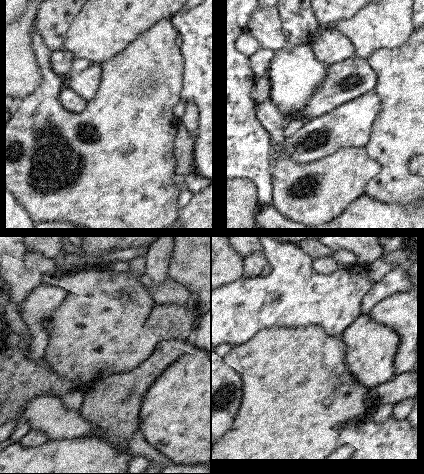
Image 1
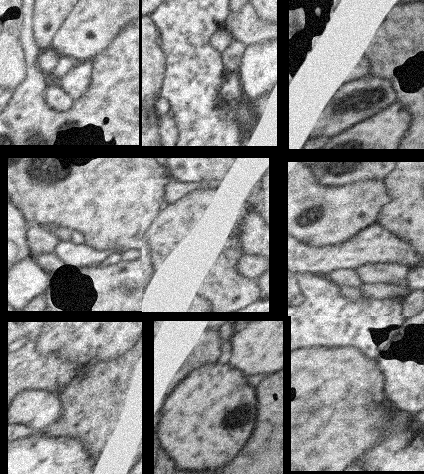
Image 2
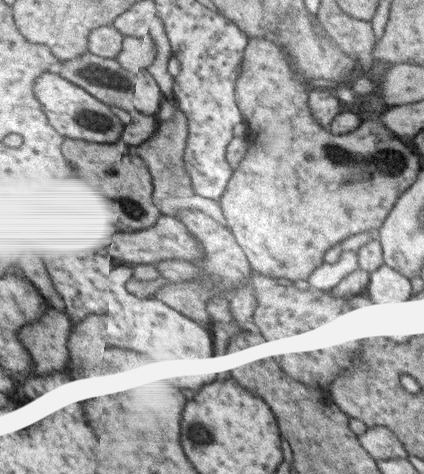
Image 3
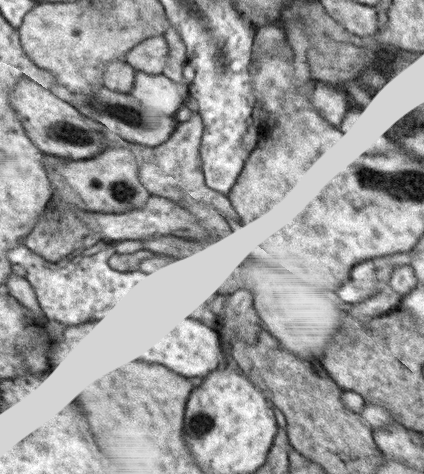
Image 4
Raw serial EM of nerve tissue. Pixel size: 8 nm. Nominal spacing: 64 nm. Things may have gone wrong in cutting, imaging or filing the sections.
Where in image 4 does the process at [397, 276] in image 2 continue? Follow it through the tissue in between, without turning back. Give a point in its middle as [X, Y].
[55, 241]

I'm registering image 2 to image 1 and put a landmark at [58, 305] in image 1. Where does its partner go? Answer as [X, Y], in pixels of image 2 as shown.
[44, 287]

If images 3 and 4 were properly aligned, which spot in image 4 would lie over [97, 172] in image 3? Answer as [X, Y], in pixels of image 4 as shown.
[80, 187]

